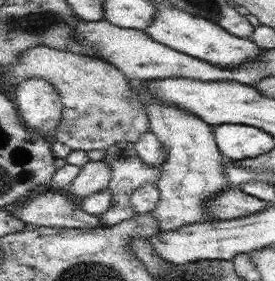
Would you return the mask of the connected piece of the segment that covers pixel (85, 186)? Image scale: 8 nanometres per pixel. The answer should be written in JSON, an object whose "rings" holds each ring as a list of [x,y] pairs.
{"rings":[[[87,162],[81,166],[77,178],[67,186],[69,194],[75,194],[75,198],[83,198],[95,192],[101,192],[111,182],[111,168],[107,162]]]}

